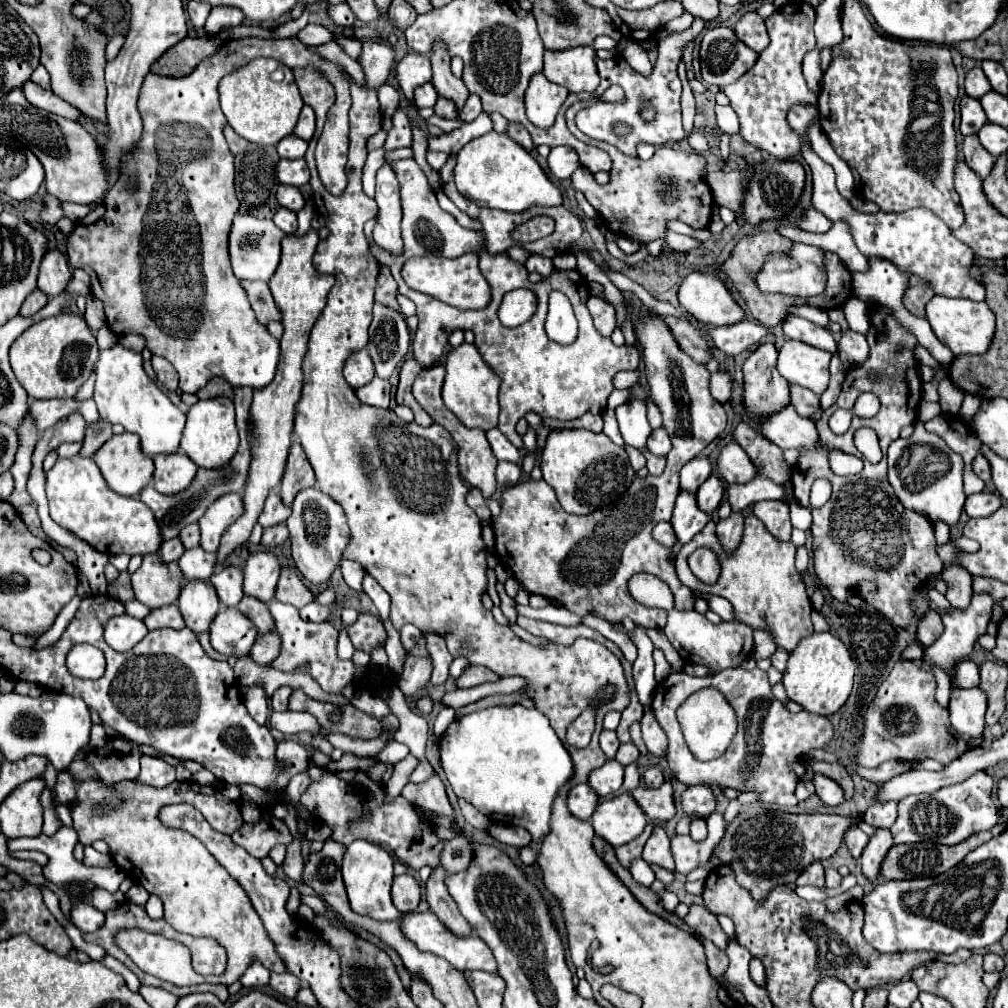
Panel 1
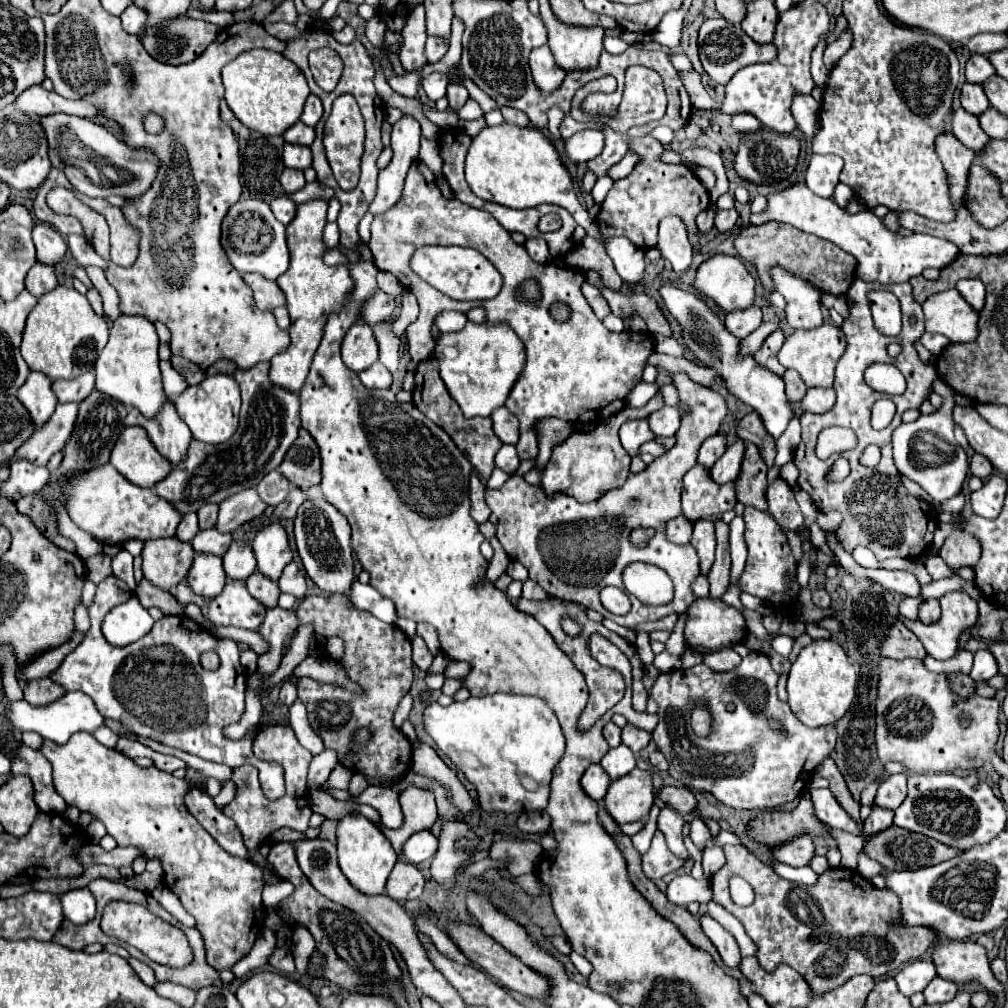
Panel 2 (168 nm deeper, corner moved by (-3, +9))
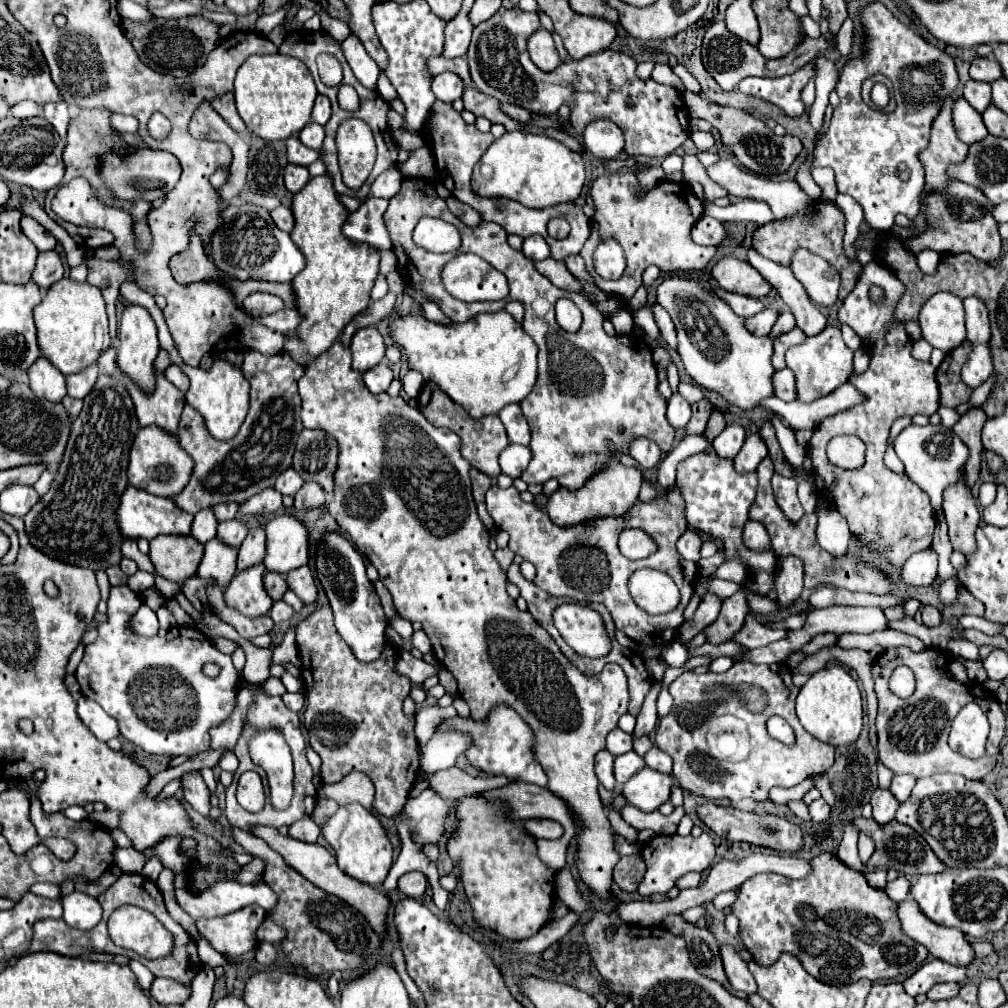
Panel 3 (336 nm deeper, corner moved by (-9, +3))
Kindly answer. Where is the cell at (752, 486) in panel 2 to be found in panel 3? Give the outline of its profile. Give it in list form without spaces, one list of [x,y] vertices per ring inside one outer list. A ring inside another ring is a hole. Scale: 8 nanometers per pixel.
[[[764,458],[756,470],[758,474],[758,496],[752,504],[752,512],[750,512],[750,518],[752,520],[758,520],[766,526],[768,534],[770,534],[770,540],[772,540],[772,548],[776,550],[778,556],[788,556],[788,554],[794,554],[798,558],[804,560],[806,568],[804,568],[804,588],[812,590],[814,586],[820,586],[820,584],[832,584],[836,588],[846,588],[850,592],[868,592],[868,594],[888,594],[892,588],[894,588],[894,582],[888,578],[886,572],[866,564],[860,556],[856,554],[850,554],[846,552],[842,558],[834,556],[834,554],[828,554],[824,548],[820,548],[820,544],[816,542],[816,524],[818,524],[818,518],[816,514],[804,514],[802,520],[798,522],[790,522],[784,512],[780,510],[780,506],[776,504],[774,500],[774,494],[772,494],[772,486],[770,486],[770,478],[772,478],[772,460],[770,458]]]

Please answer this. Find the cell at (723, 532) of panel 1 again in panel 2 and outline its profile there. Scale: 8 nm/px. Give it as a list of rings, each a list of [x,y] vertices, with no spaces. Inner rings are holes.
[[[716,520],[716,562],[708,574],[708,582],[710,582],[710,598],[720,598],[730,582],[730,544],[728,544],[728,534],[730,528],[726,522]]]

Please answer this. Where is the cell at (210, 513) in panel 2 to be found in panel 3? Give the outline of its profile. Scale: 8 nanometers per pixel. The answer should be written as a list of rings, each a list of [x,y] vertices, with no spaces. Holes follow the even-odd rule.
[[[236,502],[216,504],[216,506],[214,506],[214,512],[216,512],[216,518],[218,518],[220,522],[224,522],[224,520],[232,520],[232,518],[236,516],[236,512],[238,512],[238,504],[236,504]]]

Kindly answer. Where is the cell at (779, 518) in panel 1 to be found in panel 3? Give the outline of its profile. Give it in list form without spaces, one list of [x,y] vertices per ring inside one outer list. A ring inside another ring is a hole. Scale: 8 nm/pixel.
[[[774,474],[772,488],[774,488],[774,498],[776,498],[778,506],[784,510],[788,520],[798,522],[804,516],[804,508],[796,496],[796,480]]]

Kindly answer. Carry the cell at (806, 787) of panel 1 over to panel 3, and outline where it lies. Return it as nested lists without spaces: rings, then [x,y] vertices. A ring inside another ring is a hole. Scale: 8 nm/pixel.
[[[818,798],[818,800],[814,800],[814,802],[808,806],[808,812],[810,812],[812,820],[824,822],[824,820],[828,820],[828,816],[830,816],[830,806],[826,804],[824,798]]]

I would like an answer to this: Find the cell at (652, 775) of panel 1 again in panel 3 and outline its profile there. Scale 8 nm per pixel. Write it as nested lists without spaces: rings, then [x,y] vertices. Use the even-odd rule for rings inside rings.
[[[652,746],[650,752],[646,752],[644,760],[646,760],[646,766],[658,772],[668,772],[668,774],[672,772],[672,758],[666,752],[662,752],[658,746]]]

